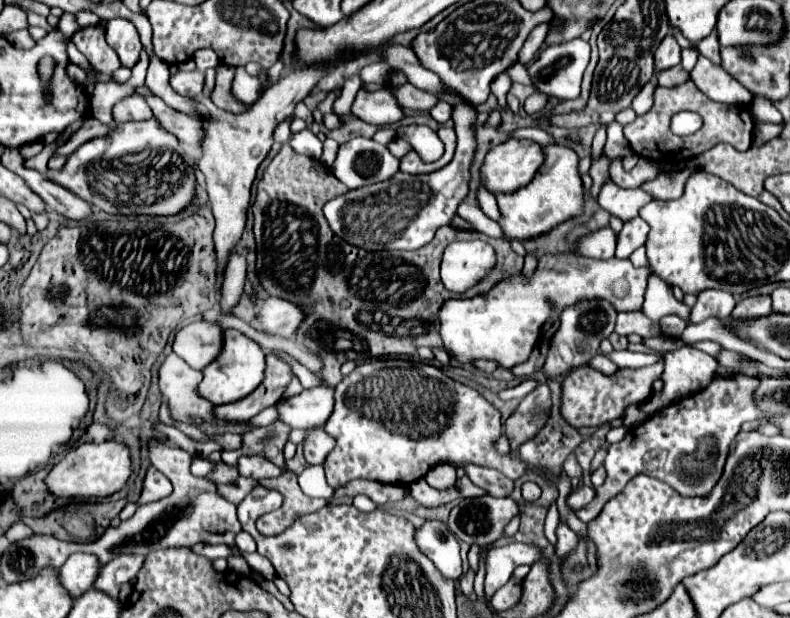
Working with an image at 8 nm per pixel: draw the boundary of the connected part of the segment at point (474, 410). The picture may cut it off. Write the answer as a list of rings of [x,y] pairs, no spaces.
[[[370,359],[342,377],[334,387],[334,397],[334,411],[324,425],[336,437],[336,447],[324,461],[326,479],[332,487],[346,485],[352,479],[410,485],[442,461],[490,467],[508,479],[518,479],[526,471],[520,459],[500,457],[494,451],[494,441],[502,435],[500,411],[476,389],[448,377],[432,363]]]

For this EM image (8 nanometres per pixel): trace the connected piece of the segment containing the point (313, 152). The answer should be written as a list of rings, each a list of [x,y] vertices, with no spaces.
[[[308,129],[296,133],[290,139],[290,145],[294,147],[297,153],[307,155],[314,159],[319,159],[323,151],[323,143],[312,131],[308,131]]]

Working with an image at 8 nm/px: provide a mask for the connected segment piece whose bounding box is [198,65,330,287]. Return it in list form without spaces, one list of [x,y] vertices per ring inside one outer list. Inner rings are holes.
[[[328,65],[314,67],[296,67],[288,75],[284,75],[276,85],[272,85],[246,113],[234,115],[218,109],[208,97],[200,101],[200,111],[208,119],[206,139],[202,141],[202,159],[198,161],[198,169],[206,177],[206,191],[210,199],[210,207],[216,219],[214,229],[214,245],[216,245],[216,285],[220,287],[220,275],[224,275],[224,263],[228,255],[240,241],[246,227],[246,211],[250,203],[250,187],[256,177],[258,165],[264,161],[266,153],[272,147],[272,131],[274,127],[294,113],[298,101],[302,101],[310,89],[328,73]]]

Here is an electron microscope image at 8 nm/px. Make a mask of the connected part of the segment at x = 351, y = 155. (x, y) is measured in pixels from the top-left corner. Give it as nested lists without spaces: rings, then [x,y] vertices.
[[[356,137],[338,147],[332,171],[348,189],[356,189],[390,179],[398,171],[398,159],[386,145]]]

